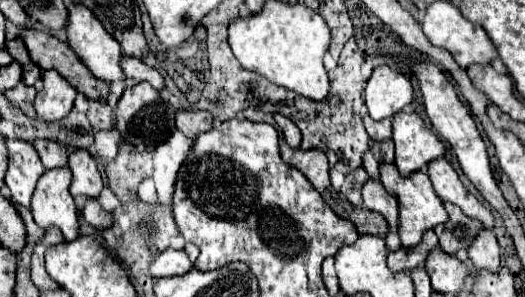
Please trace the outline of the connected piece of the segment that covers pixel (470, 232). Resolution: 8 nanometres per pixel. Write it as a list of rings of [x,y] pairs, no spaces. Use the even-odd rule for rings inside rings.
[[[446,202],[444,206],[446,206],[450,220],[446,224],[436,226],[434,232],[440,240],[440,248],[446,254],[454,256],[460,248],[470,248],[470,242],[474,242],[478,230],[484,230],[484,226],[478,220],[466,218],[458,206],[454,206],[450,202]]]

